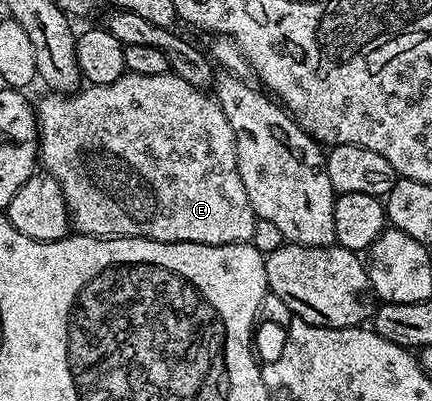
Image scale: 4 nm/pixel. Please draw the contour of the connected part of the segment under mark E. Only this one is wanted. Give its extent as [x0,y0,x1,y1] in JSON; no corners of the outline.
[36,74,259,245]

